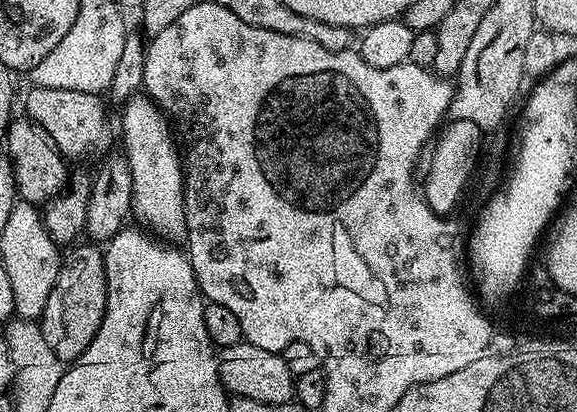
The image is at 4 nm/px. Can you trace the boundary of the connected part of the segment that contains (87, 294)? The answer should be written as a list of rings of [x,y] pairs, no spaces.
[[[84,244],[74,246],[73,251],[64,256],[57,281],[39,320],[42,337],[53,349],[54,355],[64,363],[72,363],[84,353],[92,343],[106,311],[104,252],[98,244]]]

